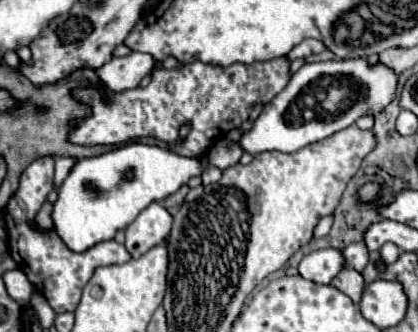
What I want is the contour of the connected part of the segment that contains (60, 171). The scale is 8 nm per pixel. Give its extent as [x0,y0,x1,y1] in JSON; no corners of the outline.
[54,156,74,186]

